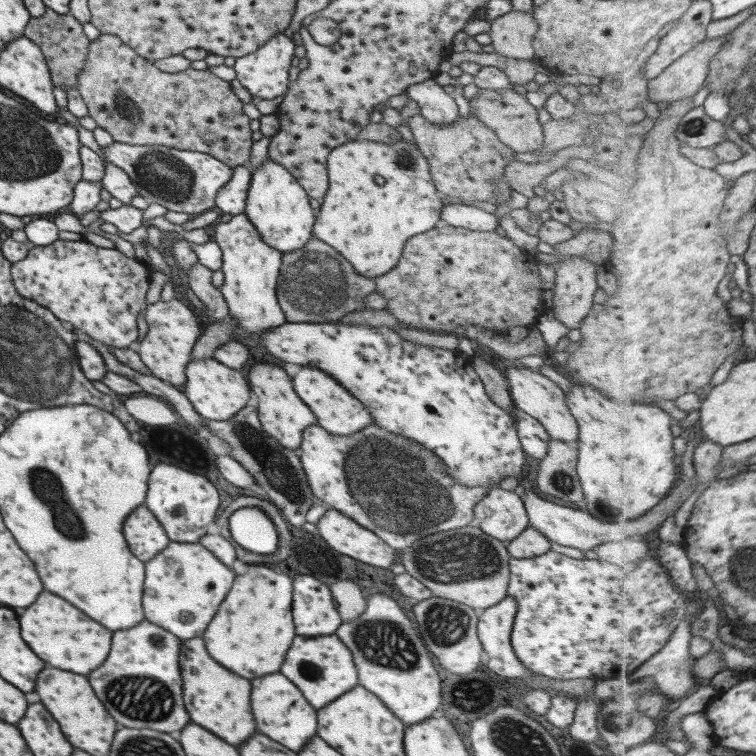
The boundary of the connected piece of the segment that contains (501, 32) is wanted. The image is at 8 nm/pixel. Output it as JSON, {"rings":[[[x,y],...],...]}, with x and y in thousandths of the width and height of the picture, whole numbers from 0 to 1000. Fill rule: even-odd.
{"rings":[[[676,13],[648,26],[646,46],[653,70],[687,79],[702,79],[706,78],[704,53],[710,38],[704,15]]]}

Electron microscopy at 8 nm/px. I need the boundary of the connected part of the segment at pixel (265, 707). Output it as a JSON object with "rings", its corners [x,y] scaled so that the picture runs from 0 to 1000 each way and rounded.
{"rings":[[[369,889],[332,899],[332,942],[345,971],[388,995],[396,995],[396,989],[417,971],[417,939],[403,929],[398,915]]]}

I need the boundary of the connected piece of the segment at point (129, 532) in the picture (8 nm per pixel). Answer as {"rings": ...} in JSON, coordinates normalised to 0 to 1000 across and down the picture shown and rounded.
{"rings":[[[184,669],[168,688],[163,690],[163,709],[165,717],[179,738],[187,743],[194,743],[200,735],[205,735],[210,728],[218,725],[221,712],[213,701],[213,696],[194,672]]]}

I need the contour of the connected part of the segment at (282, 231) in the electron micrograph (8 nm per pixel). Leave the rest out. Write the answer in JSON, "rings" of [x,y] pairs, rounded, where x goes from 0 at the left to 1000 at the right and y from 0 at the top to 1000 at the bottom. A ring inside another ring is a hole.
{"rings":[[[353,208],[340,222],[331,226],[323,282],[353,325],[358,325],[372,336],[385,335],[401,328],[413,313],[413,299],[418,286],[406,263],[406,255],[390,234],[385,233],[374,218]]]}

